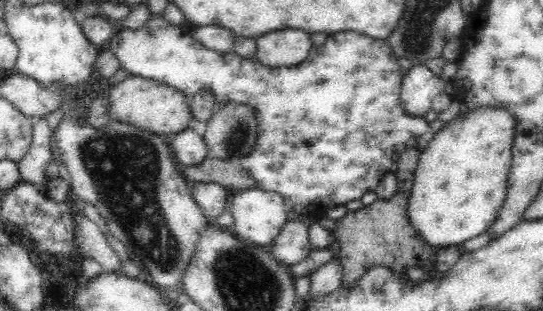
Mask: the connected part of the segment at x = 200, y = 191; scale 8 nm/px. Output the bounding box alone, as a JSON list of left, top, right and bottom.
[191,182,229,222]

